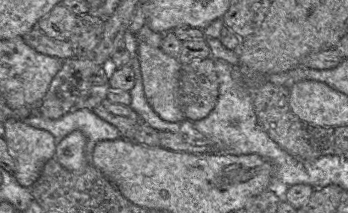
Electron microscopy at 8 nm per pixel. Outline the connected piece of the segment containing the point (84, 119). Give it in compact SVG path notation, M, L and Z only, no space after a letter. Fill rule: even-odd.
M73 109L58 119L47 119L40 115L31 116L23 121L37 129L51 133L56 142L60 142L69 133L79 130L86 138L86 157L91 163L91 156L96 143L103 140L121 138L119 130L100 118L90 109Z

